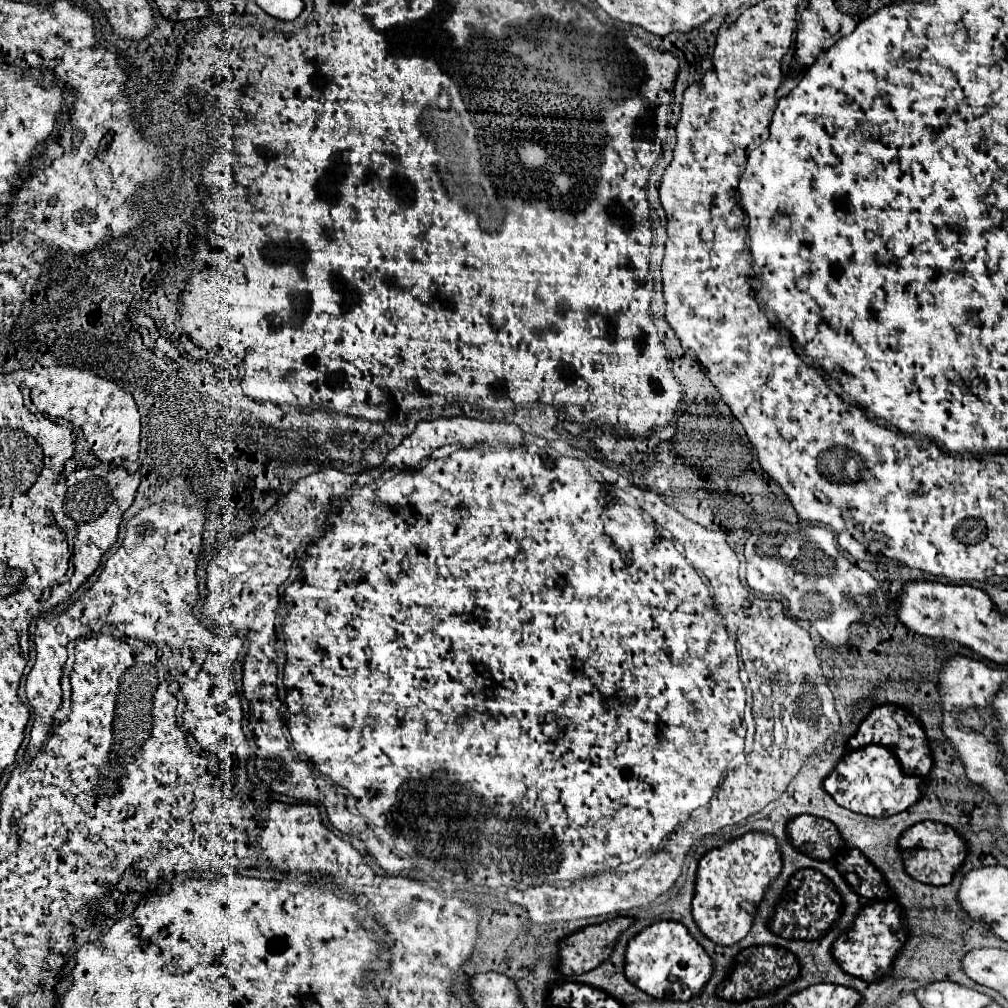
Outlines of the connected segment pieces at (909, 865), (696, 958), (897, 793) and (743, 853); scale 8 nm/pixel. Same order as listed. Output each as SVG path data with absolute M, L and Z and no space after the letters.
M921 821L915 827L907 829L899 839L899 847L907 873L913 879L931 885L949 885L955 871L965 863L967 857L967 843L963 841L963 837L953 827L937 821Z
M659 921L641 931L635 939L631 939L631 945L627 945L627 967L625 967L627 979L635 987L657 999L689 1001L705 989L713 971L715 961L691 937L683 923Z
M867 745L863 749L847 753L823 785L827 793L849 811L871 817L889 817L915 805L923 797L925 783L921 777L907 775L905 771L901 771L899 761L887 747Z
M751 831L703 855L697 869L693 917L699 929L717 945L735 945L753 927L757 905L775 883L783 867L777 839L771 833Z

